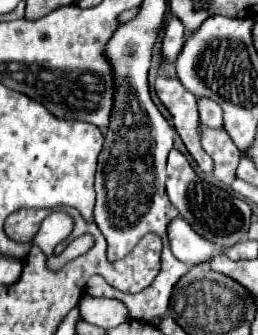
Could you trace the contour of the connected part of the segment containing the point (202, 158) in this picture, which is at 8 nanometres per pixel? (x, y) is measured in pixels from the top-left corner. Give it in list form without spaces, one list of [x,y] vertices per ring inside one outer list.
[[[157,77],[155,93],[171,113],[173,125],[191,157],[197,161],[201,171],[211,173],[213,161],[201,147],[201,121],[197,113],[197,99],[191,97],[191,93],[187,93],[187,89],[181,85],[179,79],[167,77]]]

